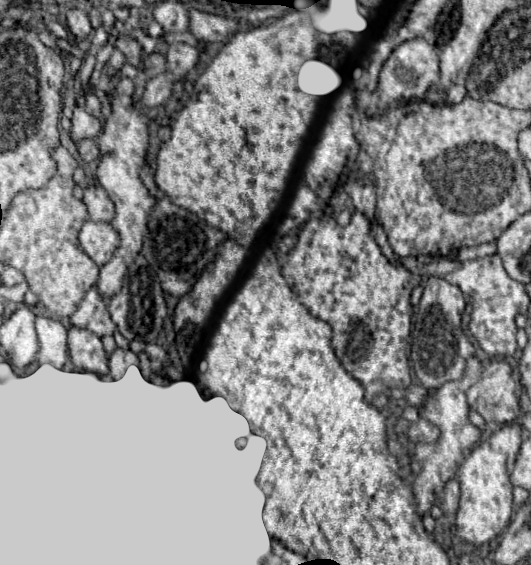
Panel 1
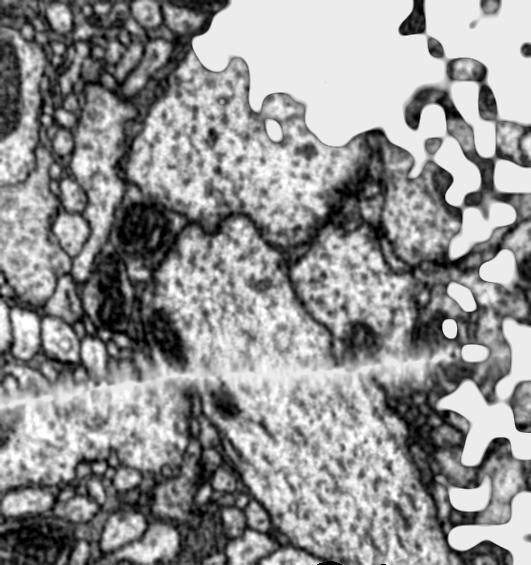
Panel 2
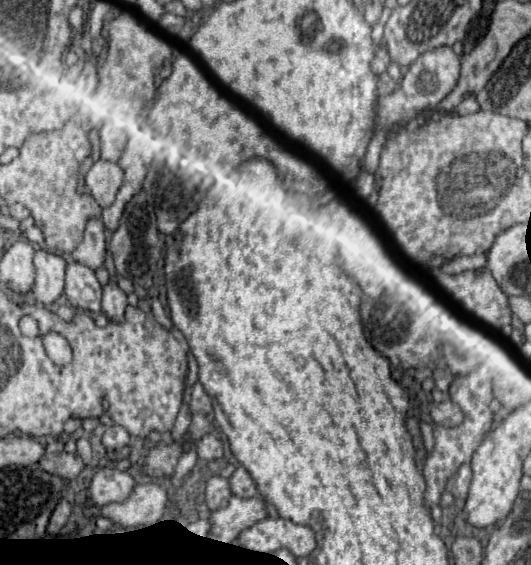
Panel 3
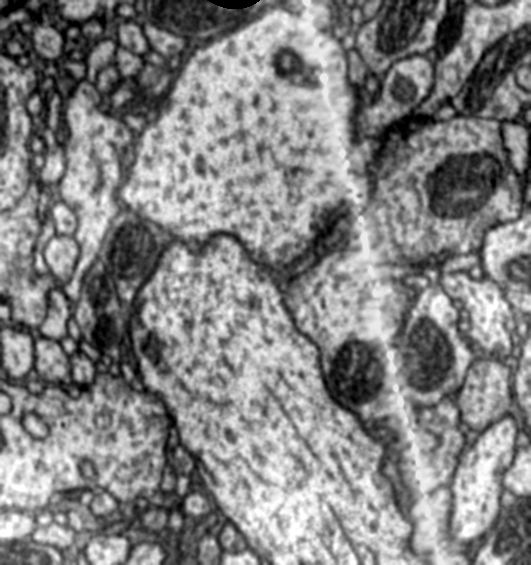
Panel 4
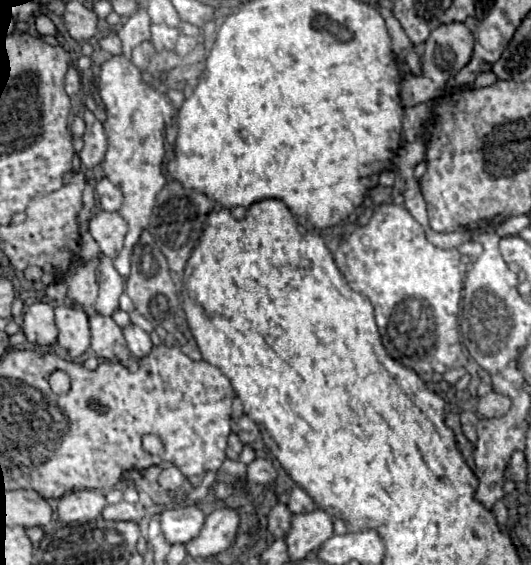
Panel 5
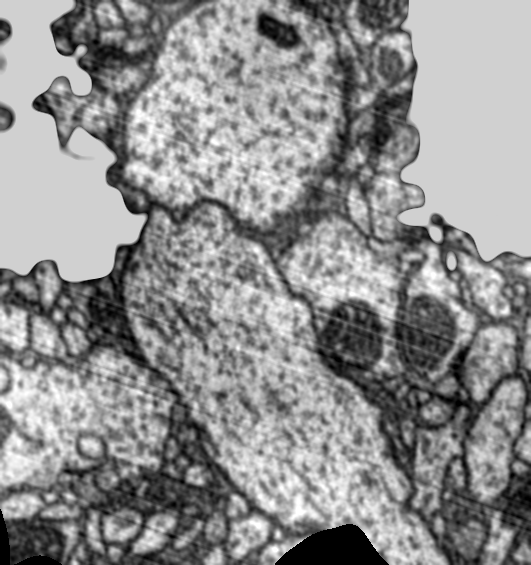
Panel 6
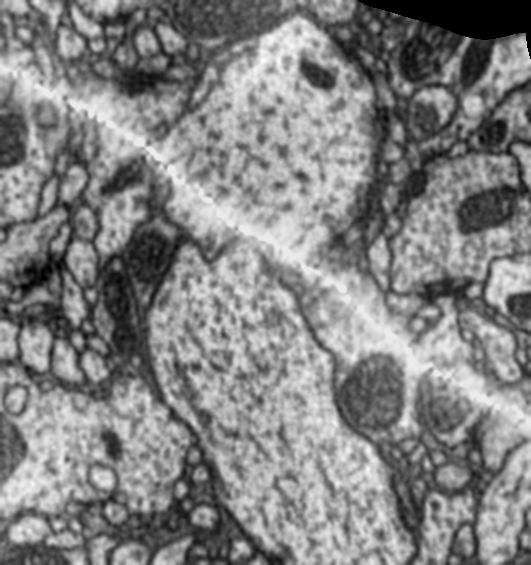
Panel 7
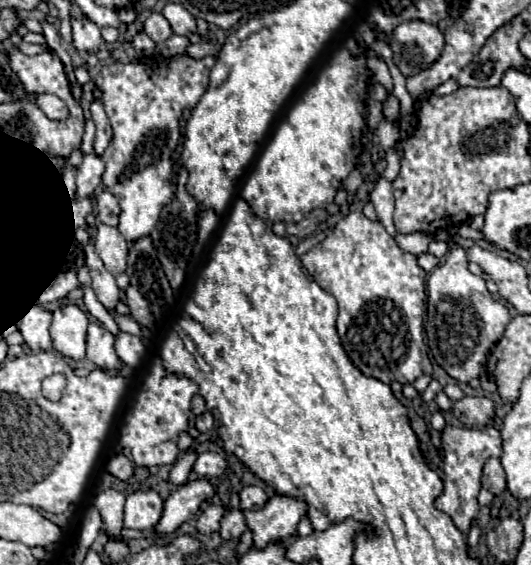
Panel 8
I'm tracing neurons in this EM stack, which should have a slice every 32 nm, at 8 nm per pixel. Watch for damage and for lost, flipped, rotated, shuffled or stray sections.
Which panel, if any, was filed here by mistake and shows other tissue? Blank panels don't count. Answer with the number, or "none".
none

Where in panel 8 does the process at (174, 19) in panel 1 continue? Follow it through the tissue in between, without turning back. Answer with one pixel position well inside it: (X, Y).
(158, 28)

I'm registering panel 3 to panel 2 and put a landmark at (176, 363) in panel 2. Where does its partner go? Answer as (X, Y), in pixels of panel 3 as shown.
(195, 320)

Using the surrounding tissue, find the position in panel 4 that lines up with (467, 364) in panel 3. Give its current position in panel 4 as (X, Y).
(431, 393)

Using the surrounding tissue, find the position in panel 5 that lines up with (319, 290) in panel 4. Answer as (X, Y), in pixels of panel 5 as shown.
(370, 248)

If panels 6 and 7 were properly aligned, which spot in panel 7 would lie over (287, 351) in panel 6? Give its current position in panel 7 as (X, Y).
(306, 401)

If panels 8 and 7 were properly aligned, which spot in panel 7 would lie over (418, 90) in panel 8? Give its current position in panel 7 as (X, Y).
(428, 152)

